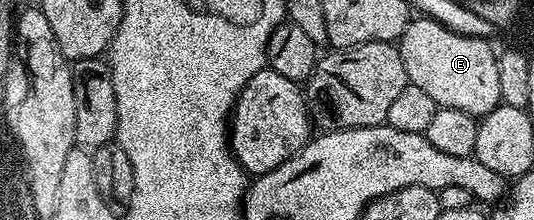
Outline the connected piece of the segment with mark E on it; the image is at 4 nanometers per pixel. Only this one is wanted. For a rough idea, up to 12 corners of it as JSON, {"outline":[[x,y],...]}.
{"outline":[[429,18],[397,41],[407,81],[479,118],[502,103],[489,39]]}

